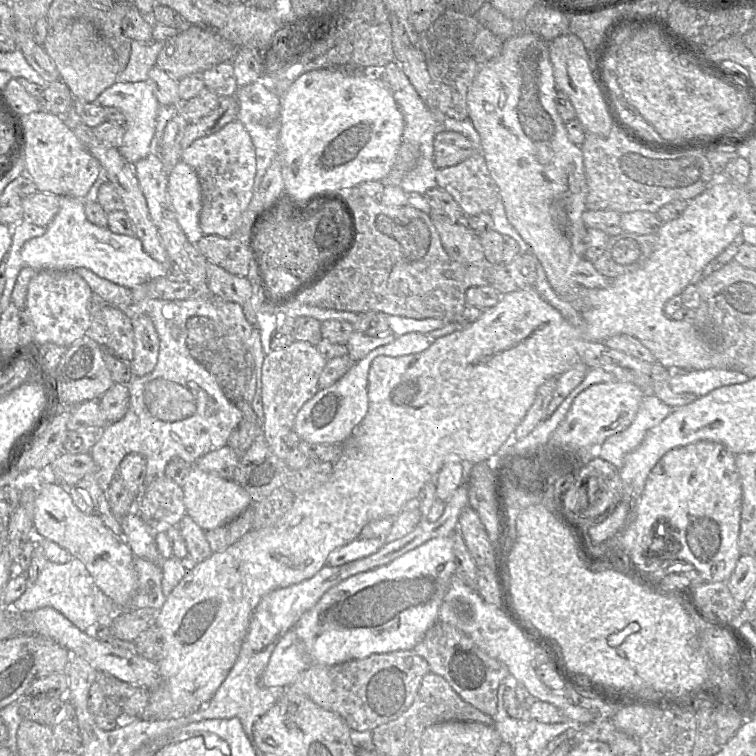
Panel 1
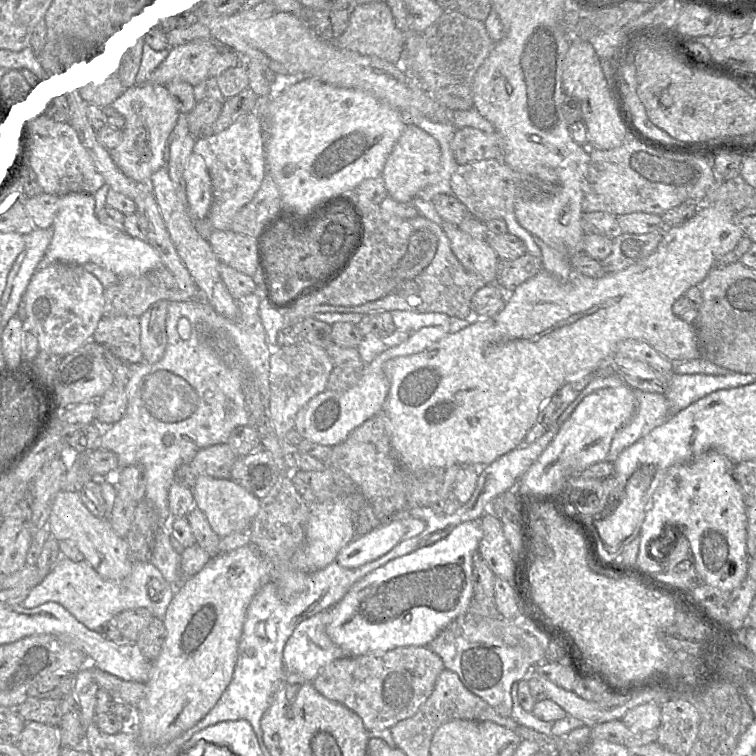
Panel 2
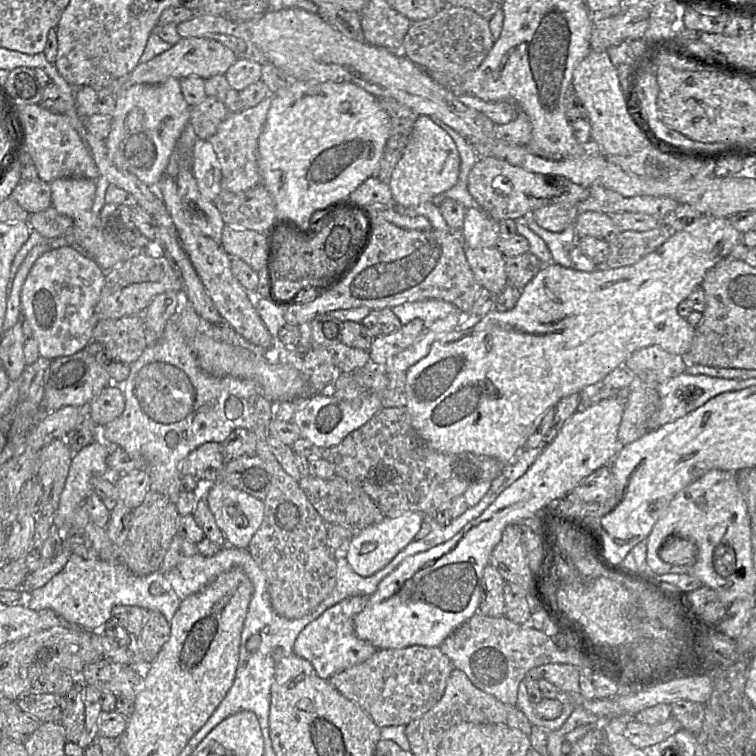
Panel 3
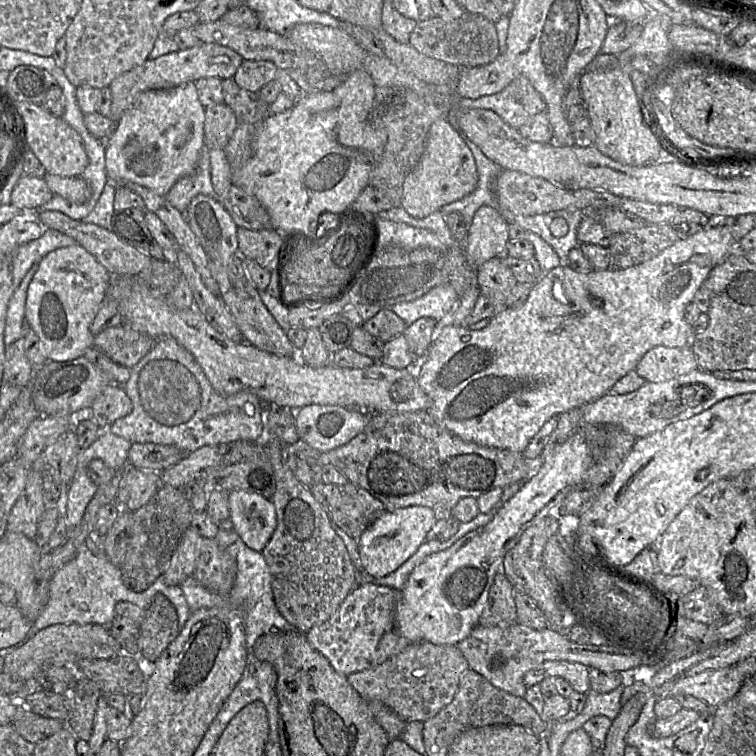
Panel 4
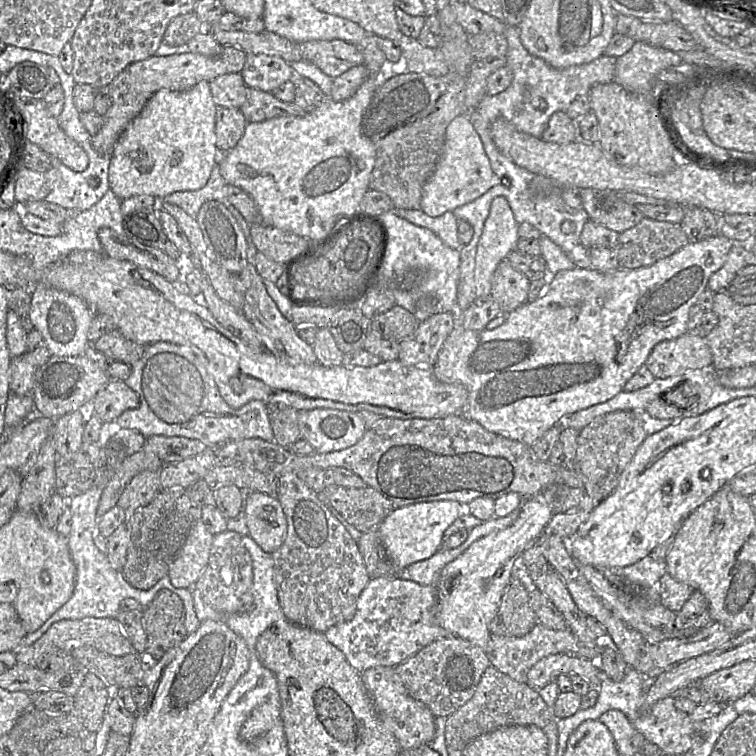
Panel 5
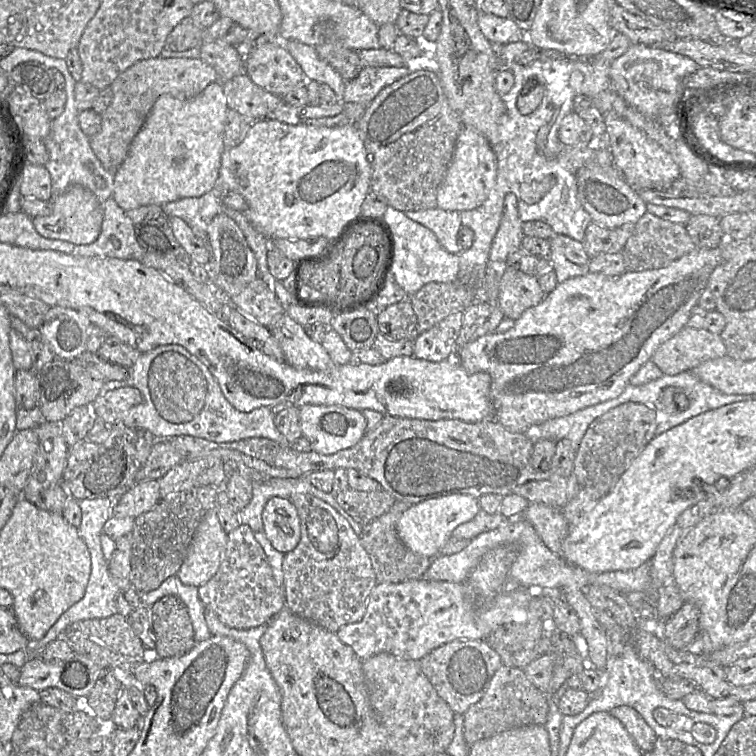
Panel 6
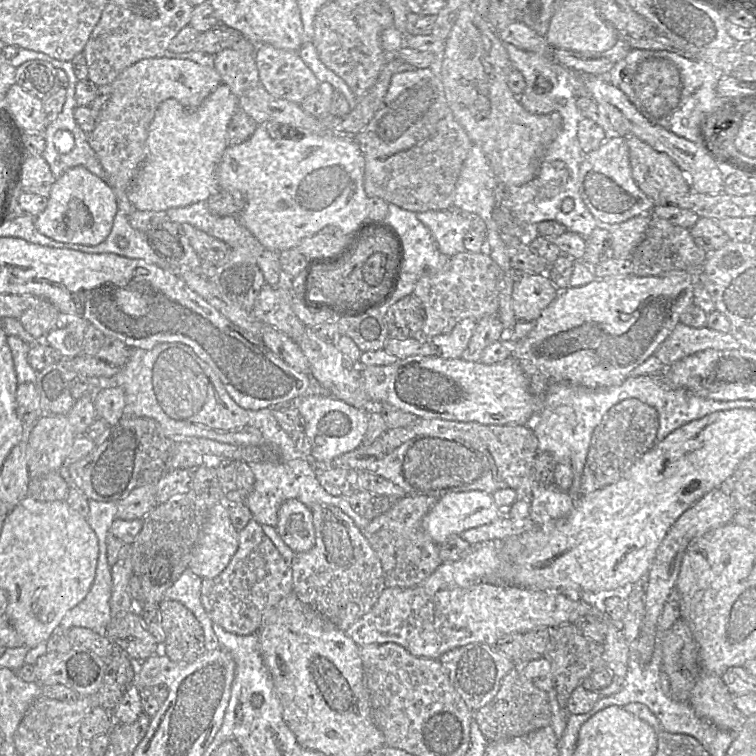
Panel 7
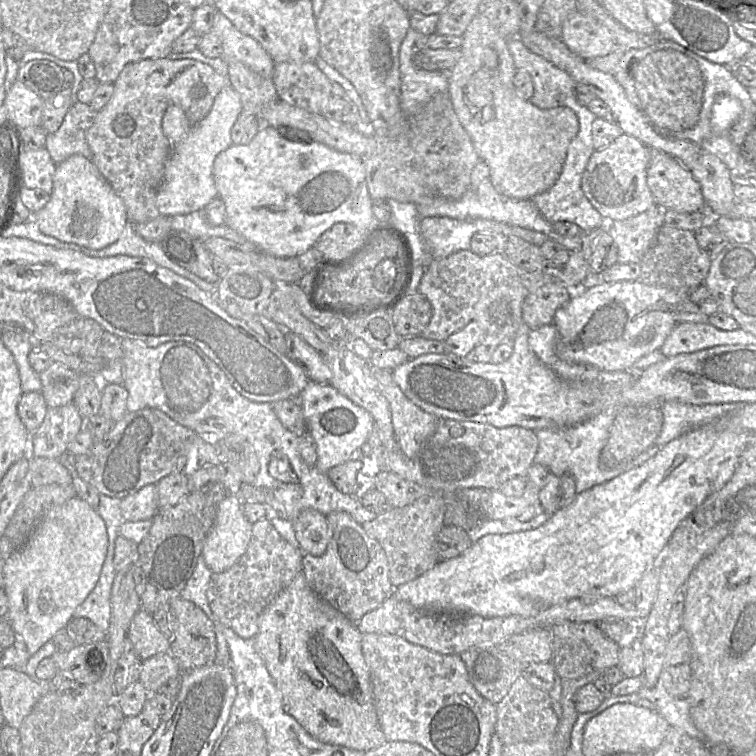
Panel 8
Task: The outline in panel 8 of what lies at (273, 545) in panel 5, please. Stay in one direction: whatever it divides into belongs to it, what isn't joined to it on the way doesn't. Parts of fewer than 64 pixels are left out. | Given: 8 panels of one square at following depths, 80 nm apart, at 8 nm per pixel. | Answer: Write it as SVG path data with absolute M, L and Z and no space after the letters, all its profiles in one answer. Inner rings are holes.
M306 509L291 521L300 549L313 556L323 555L330 541L326 516L316 510Z

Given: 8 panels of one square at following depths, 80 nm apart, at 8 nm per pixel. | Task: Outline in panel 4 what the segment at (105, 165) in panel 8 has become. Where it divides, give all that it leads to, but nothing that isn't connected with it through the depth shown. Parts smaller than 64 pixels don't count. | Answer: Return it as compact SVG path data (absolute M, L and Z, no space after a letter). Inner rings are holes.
M201 43L192 48L181 49L155 59L148 59L111 82L109 88L111 90L112 105L109 117L115 125L133 105L137 96L144 91L171 89L189 82L195 83L201 78L233 78L243 61L242 56L234 50L215 43Z

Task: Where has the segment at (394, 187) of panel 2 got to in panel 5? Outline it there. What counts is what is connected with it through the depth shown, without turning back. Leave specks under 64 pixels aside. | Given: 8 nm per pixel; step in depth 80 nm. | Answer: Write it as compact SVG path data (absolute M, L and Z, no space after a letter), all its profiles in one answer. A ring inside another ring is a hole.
M460 115L453 119L446 129L441 156L435 170L423 186L418 209L429 216L440 216L476 200L493 184L494 174L483 142L471 120L465 115Z

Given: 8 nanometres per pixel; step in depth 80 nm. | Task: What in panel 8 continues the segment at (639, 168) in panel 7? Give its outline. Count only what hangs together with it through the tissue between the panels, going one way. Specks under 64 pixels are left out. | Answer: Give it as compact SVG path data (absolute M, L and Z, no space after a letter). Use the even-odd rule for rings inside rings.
M651 150L647 167L647 185L655 204L676 212L705 211L705 200L699 182L673 157Z

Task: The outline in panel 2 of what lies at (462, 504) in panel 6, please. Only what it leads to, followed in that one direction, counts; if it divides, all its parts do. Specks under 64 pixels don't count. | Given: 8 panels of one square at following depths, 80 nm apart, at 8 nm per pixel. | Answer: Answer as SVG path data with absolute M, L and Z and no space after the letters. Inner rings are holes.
M405 516L382 523L370 532L355 537L336 557L336 562L346 568L358 568L388 553L403 540L406 532Z

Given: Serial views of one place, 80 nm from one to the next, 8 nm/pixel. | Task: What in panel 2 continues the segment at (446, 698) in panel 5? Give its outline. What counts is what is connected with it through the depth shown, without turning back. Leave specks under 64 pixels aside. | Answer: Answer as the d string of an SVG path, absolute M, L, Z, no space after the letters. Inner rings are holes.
M405 646L334 660L319 671L311 684L327 699L341 703L357 714L369 732L377 732L412 717L432 694L437 677L444 669L442 659L428 647Z

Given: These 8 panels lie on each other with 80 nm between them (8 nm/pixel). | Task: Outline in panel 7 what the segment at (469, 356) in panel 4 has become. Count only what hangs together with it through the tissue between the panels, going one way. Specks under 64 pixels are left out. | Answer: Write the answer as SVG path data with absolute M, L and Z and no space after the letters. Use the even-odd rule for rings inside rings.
M683 270L671 271L663 276L641 277L631 274L621 277L596 278L588 284L578 287L568 286L560 290L555 300L542 311L541 315L534 321L533 329L526 337L514 343L501 340L490 344L482 352L479 362L483 364L495 364L510 356L516 358L529 381L532 393L538 396L542 396L552 384L576 385L591 389L619 386L632 374L634 369L647 358L654 355L661 343L671 335L677 324L681 323L680 317L682 313L693 304L694 290L698 285L698 274L699 273L690 273Z

